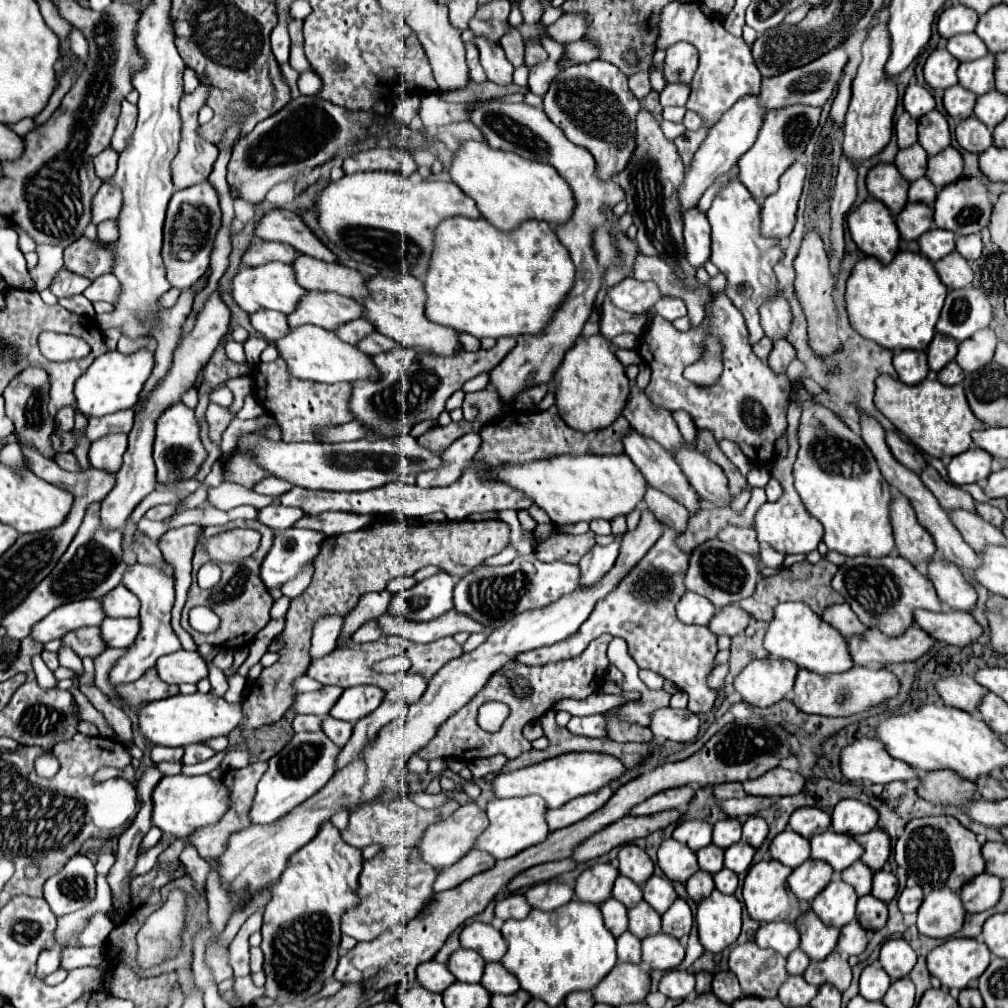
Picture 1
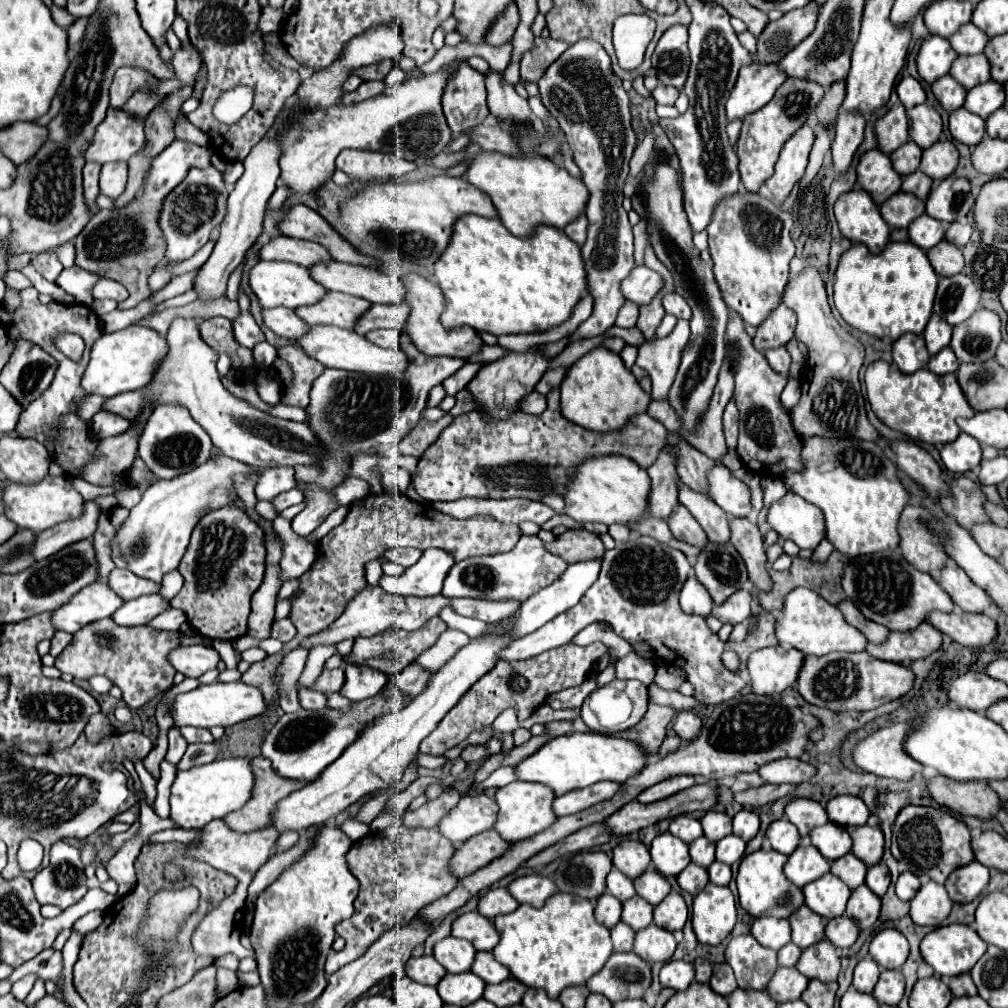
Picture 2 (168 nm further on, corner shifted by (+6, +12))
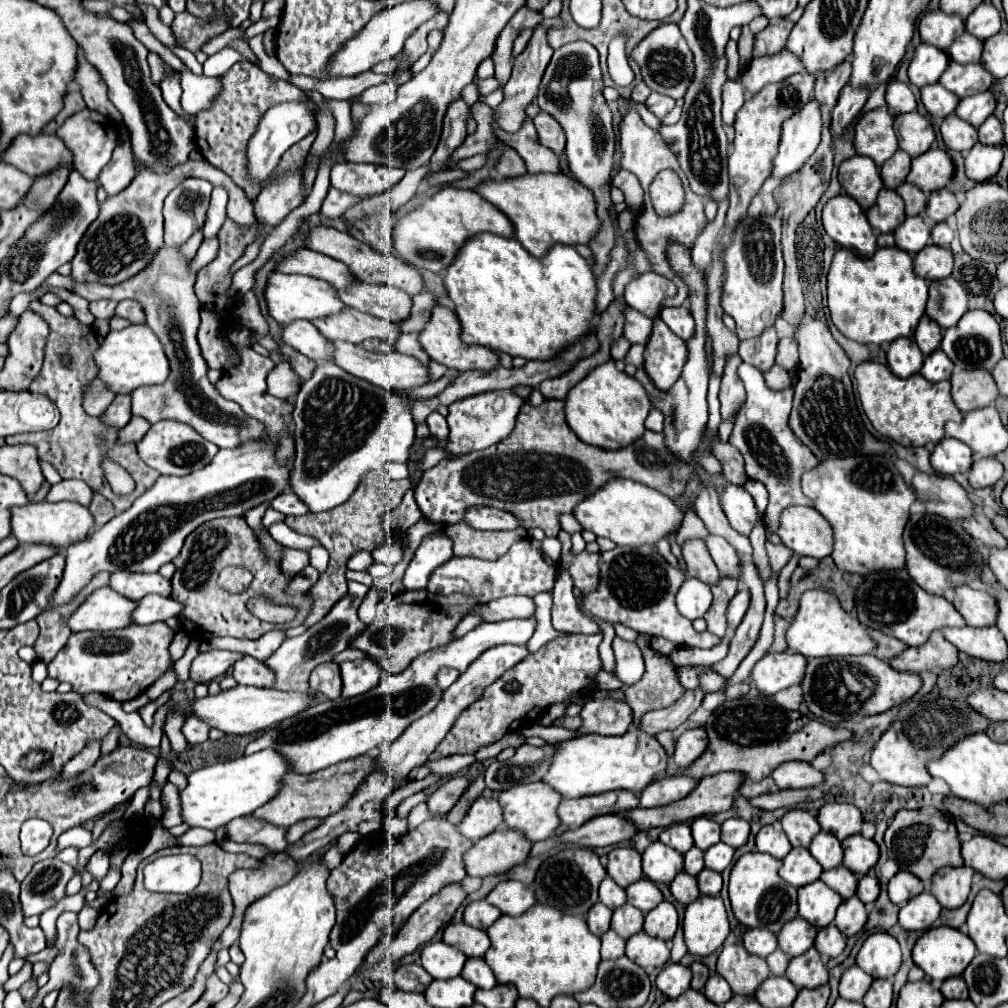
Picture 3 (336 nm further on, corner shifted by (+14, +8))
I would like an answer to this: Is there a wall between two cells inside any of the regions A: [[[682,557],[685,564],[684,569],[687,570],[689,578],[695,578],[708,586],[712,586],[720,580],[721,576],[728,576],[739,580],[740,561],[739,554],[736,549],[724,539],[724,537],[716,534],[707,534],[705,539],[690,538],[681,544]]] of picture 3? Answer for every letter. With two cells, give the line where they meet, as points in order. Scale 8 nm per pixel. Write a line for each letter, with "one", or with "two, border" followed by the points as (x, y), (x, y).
A: two, border (704, 540), (707, 551), (721, 575)

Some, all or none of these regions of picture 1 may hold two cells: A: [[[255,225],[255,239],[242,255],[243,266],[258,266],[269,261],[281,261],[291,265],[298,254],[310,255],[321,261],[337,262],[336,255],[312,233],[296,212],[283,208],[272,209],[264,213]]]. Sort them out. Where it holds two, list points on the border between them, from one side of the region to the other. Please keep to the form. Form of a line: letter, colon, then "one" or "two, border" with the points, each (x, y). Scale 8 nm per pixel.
A: two, border (255, 239), (285, 242), (290, 244), (299, 253)

